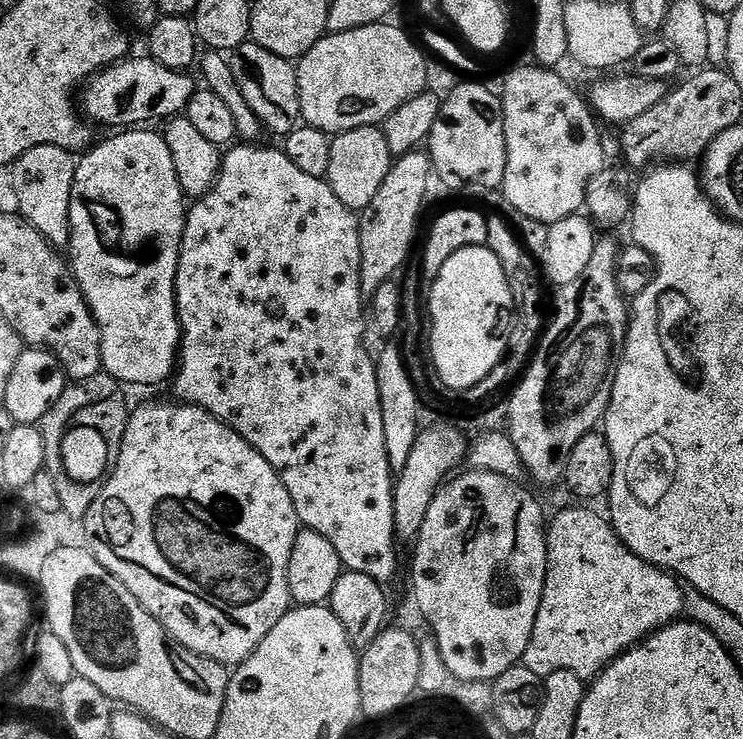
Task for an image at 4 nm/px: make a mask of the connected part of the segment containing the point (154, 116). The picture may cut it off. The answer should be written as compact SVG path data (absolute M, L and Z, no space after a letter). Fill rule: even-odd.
M151 58L125 59L104 69L85 87L84 112L96 124L105 124L108 130L132 130L137 126L152 126L155 120L167 122L179 117L187 109L190 98L198 91L191 75L166 70Z

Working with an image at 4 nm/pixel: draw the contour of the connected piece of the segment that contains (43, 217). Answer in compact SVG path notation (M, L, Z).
M53 144L46 146L34 146L34 150L26 150L11 165L12 188L16 191L16 204L20 207L19 215L23 217L27 224L34 230L38 230L44 235L45 240L57 250L67 249L70 244L70 202L72 201L72 187L76 181L76 165L73 153L67 148L58 148Z

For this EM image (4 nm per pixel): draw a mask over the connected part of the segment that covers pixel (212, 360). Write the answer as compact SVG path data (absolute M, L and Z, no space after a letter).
M232 146L223 153L220 161L220 170L216 178L215 184L208 189L205 196L199 197L195 201L196 204L187 209L186 219L184 221L184 237L182 238L182 246L180 247L180 261L178 262L178 270L176 271L176 314L180 317L180 331L182 339L180 341L180 351L178 353L178 367L174 373L174 385L176 384L175 399L181 405L191 405L194 408L201 408L203 412L208 412L223 424L233 428L238 435L244 437L251 444L253 450L258 454L262 454L262 458L266 458L266 462L272 464L272 469L280 475L280 481L286 486L286 490L290 494L290 498L294 502L294 510L298 514L301 525L309 532L317 532L322 534L332 543L334 550L338 554L341 565L347 571L364 574L370 578L381 582L388 582L388 579L396 572L396 548L398 549L398 541L396 538L396 527L394 526L394 498L392 497L392 489L394 487L394 470L388 461L388 451L386 450L386 434L384 433L384 423L382 422L382 408L380 406L380 395L378 394L378 378L376 377L376 365L373 357L368 357L369 349L366 347L366 316L360 313L360 284L362 285L362 277L360 275L360 222L353 213L349 212L346 206L342 206L342 202L338 202L338 198L332 193L331 188L321 177L311 176L310 174L302 174L302 170L298 170L288 156L283 151L272 148L236 148Z

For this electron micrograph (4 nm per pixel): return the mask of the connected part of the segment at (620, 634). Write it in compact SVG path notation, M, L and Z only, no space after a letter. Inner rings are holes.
M580 507L584 508L568 508L565 512L558 513L553 520L551 517L550 523L546 528L548 538L548 569L546 570L546 578L544 579L544 597L540 600L540 609L536 615L532 637L526 646L522 661L523 667L529 668L534 675L541 678L547 678L558 670L573 672L575 676L581 678L595 678L599 676L612 661L624 655L629 648L635 648L637 644L647 640L658 629L665 628L667 624L673 623L671 619L672 612L680 608L681 599L677 599L677 595L671 590L677 577L665 572L662 568L657 568L655 564L647 564L644 560L637 558L620 543L619 536L616 535L611 523L605 517L603 520L598 513L591 512L588 509L591 507Z

